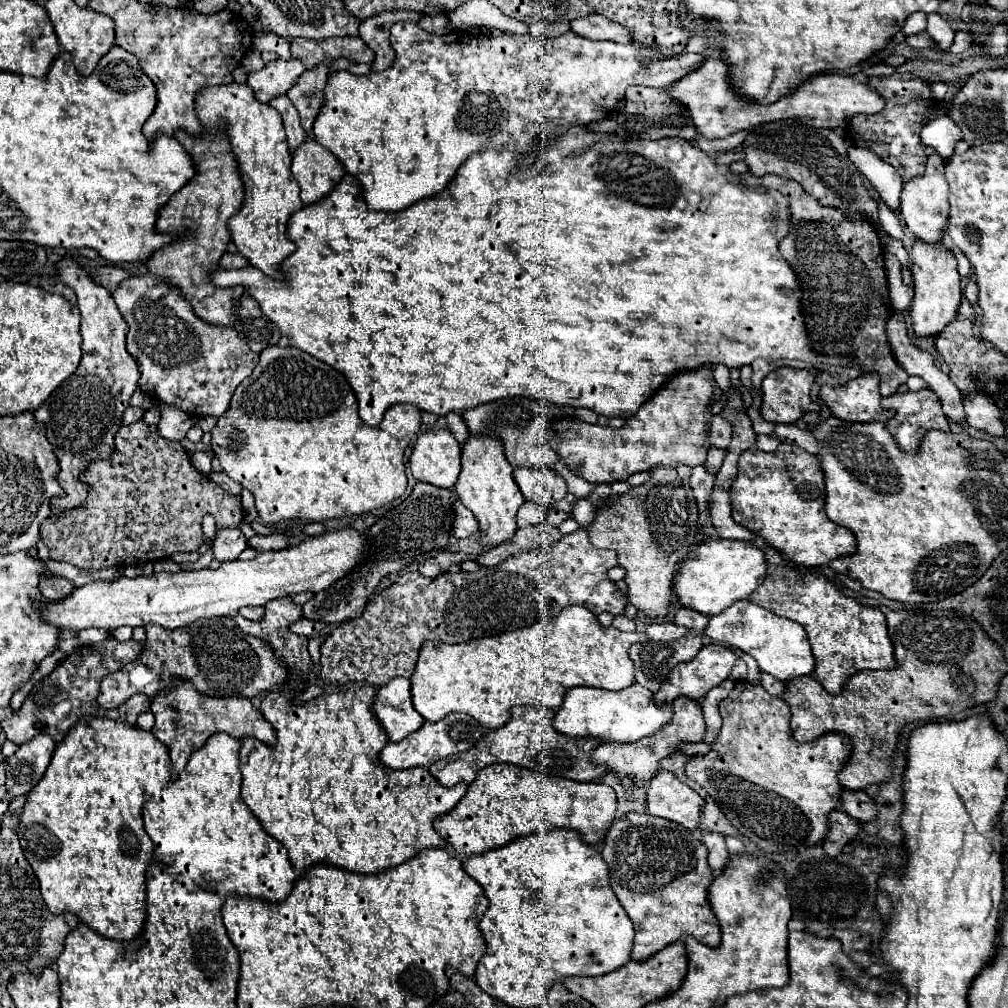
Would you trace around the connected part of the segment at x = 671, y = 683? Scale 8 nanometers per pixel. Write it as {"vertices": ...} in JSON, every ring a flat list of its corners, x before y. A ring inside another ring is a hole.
{"vertices":[[706,645,706,647,702,647,702,651,690,663,682,663,682,665,674,667,674,671,670,671,666,683,662,683,662,687,654,695,654,703,664,705,664,703,672,703,678,697,700,701,702,697,706,697,706,693,712,687,716,687,724,679,728,679,736,659,738,659,738,655,734,651,730,651,730,649,726,649,724,645]]}

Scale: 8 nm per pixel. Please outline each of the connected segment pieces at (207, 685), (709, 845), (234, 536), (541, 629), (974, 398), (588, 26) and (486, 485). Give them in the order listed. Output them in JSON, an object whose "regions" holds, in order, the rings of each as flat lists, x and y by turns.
{"regions":[[[200,619,182,631,166,631,158,625,144,625,146,643,142,655,132,663,132,667,144,665,144,677,138,677,128,671,118,671,106,675,100,685,98,703,104,709,120,707,130,695,144,693,150,699,166,687,172,679,184,679,194,685,194,689,208,697,246,697,254,699,256,695,270,691,274,685,282,685,288,679,288,671,264,639,246,639,232,619]],[[708,831,706,837,702,839,702,843,708,849,708,863,714,871,722,871,728,863,728,851,726,851,726,843,724,843,724,835,720,833,712,833]],[[220,529,220,531,216,533,214,543,212,543,214,559,218,559,220,563,238,559,238,555,240,555,246,547,248,547,248,545,246,545,246,537,242,535,240,529]],[[570,605,570,607,566,607,564,611,560,611,558,621,540,623,540,625,532,625,532,627,526,627,526,629,518,629,518,631,494,635,494,637,472,639,472,641,466,643,466,645,426,645,426,647,422,647,420,657,418,657,418,663,416,663,416,669,414,669,412,677,410,677,410,681,412,681,412,703,414,703,414,709,416,709,426,721,440,721,440,719,446,717,448,713,458,711,458,713,466,713,466,715,474,717,474,719,476,719,482,727,486,727,486,729,498,729,498,727,502,727,504,723,508,723,510,711,512,711,512,707,516,707,516,705,542,705,542,707,550,707,550,709,560,709,566,691,572,689,572,687,598,687,598,689,618,691,618,689,624,689,624,687,632,685,632,683,634,683,634,665,632,665,632,661,630,661,630,657,628,657,628,647,630,647,632,643,638,643,638,641,648,641,648,637,646,637,644,633,624,633,624,631,618,631,618,629,614,629,614,627,602,627,592,611,588,611,586,607]],[[966,395,964,407,968,415,968,425,980,429,992,437,1004,437,1004,425,998,407,984,395]],[[586,15,570,25,572,25,572,31,578,31,578,35,588,37,592,41,614,41,614,43,622,43,622,45,630,43,628,31,622,25,610,21,602,15]],[[468,439,468,443,462,449,462,471,458,475,454,491,478,521,480,545,496,547,514,537,518,529,516,513,522,507,524,499,518,491,518,485,514,485,510,463,506,463,502,447,498,447,494,439]]]}

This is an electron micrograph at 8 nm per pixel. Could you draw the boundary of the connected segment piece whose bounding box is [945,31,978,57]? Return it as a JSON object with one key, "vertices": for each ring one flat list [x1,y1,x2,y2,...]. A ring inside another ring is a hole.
{"vertices":[[957,31,955,32,953,44,947,51,945,51,945,54,954,57,962,54,973,45,978,45,978,42,972,38,970,34]]}

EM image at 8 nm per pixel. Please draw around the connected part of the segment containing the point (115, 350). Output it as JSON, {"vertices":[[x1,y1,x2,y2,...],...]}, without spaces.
{"vertices":[[64,257,58,263,58,271,62,271,62,281,72,287,78,297,78,309,82,315,80,333,84,343,78,369,40,405,40,409,36,409,36,421,46,425,46,437,58,457,58,483,66,493,64,497,52,499,54,517,86,501,88,487,78,477,92,461,106,459,114,453,114,435,122,425,122,413,130,405,128,401,138,389,140,379,136,361,126,351,128,325,116,309,112,295,104,287,94,285,90,275,70,257]]}

